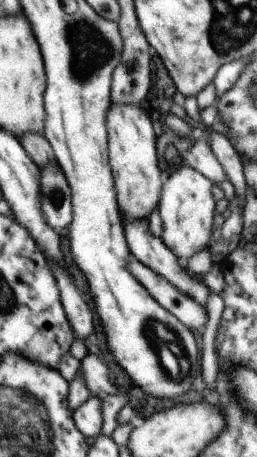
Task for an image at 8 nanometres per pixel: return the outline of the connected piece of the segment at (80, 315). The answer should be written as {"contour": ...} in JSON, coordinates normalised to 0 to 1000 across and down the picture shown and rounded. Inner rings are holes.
{"contour":[[[195,565],[183,569],[198,578],[202,595],[214,597],[249,676],[296,724],[296,742],[331,751],[342,740],[358,740],[358,726],[366,726],[366,687],[358,687],[342,661],[327,656],[327,648],[311,643],[311,635],[288,626],[265,595],[249,586],[233,586],[233,578],[218,578],[210,569],[195,571]]]}

